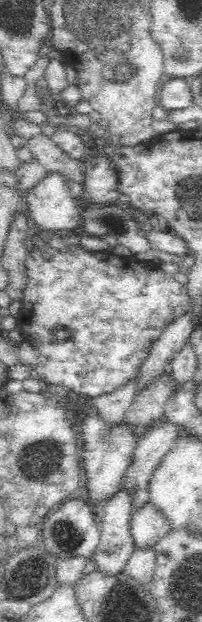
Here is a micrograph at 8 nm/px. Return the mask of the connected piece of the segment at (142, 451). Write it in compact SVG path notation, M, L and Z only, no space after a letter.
M163 422L137 437L135 451L122 480L132 512L140 512L148 504L149 479L163 457L173 450L176 439L177 431Z

